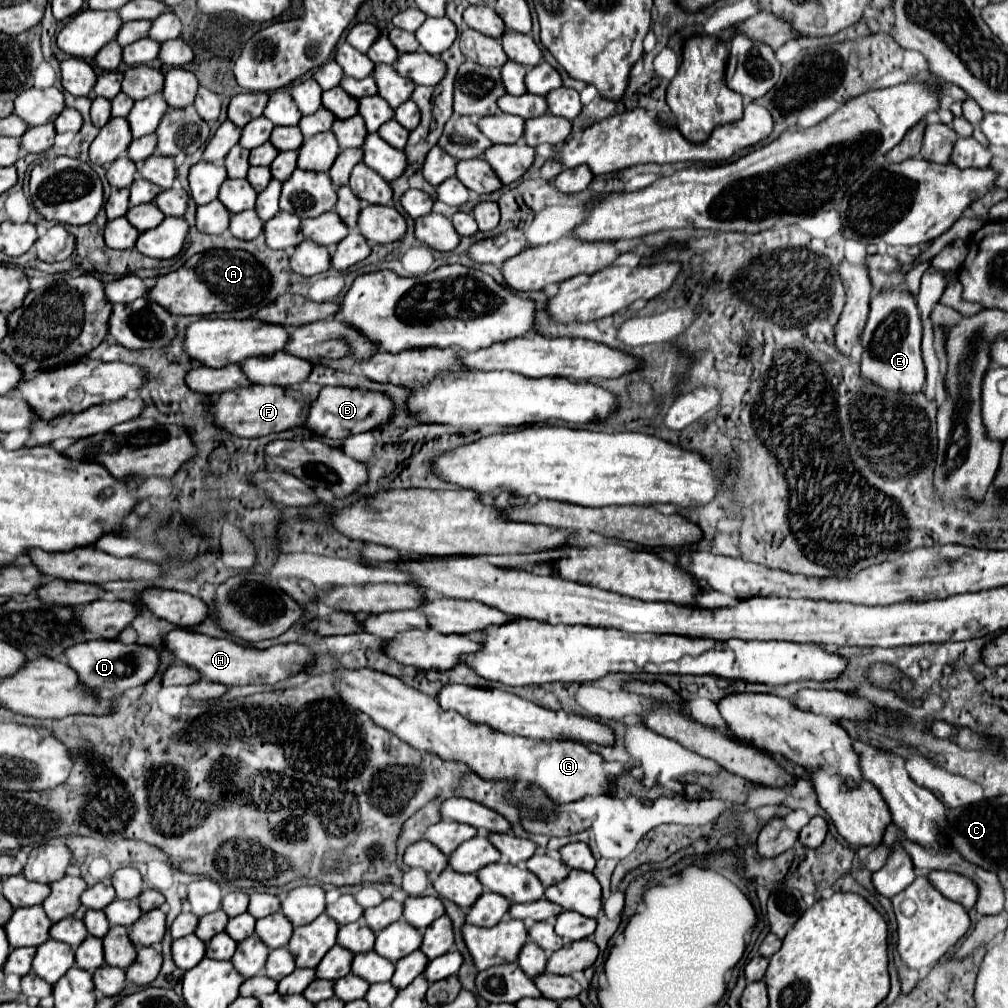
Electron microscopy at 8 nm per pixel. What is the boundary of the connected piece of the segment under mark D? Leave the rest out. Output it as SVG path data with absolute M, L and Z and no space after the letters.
M94 639L88 643L80 643L80 645L70 647L64 655L68 657L70 667L78 673L80 681L86 683L88 687L92 687L96 691L96 695L104 701L124 693L130 687L148 683L156 675L158 665L160 665L160 653L154 647L138 645L138 643L124 645L118 639L110 639L110 641Z

